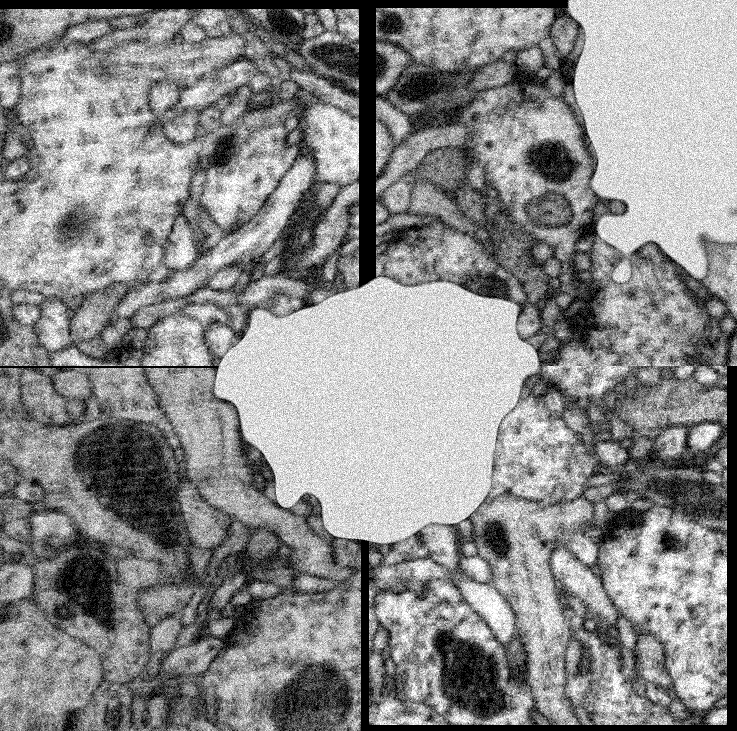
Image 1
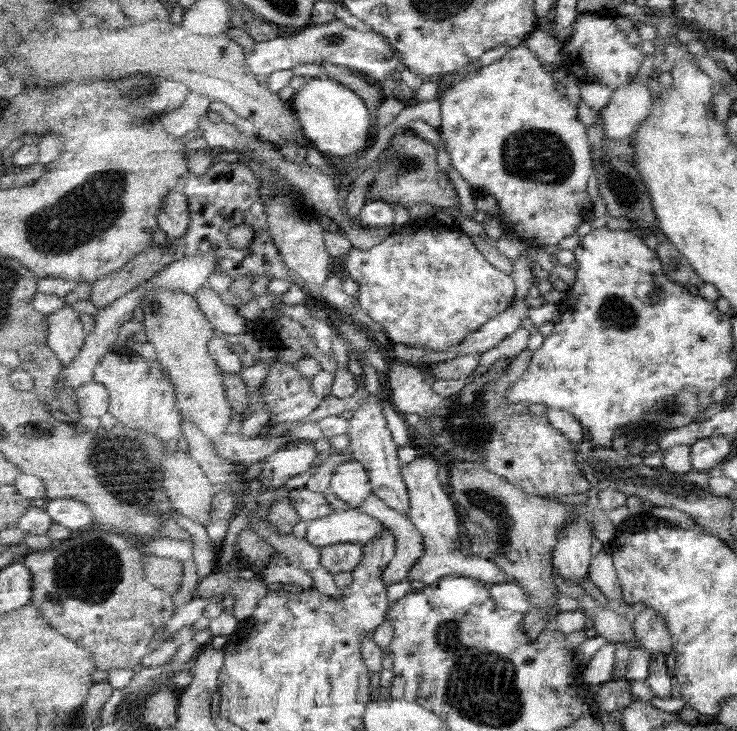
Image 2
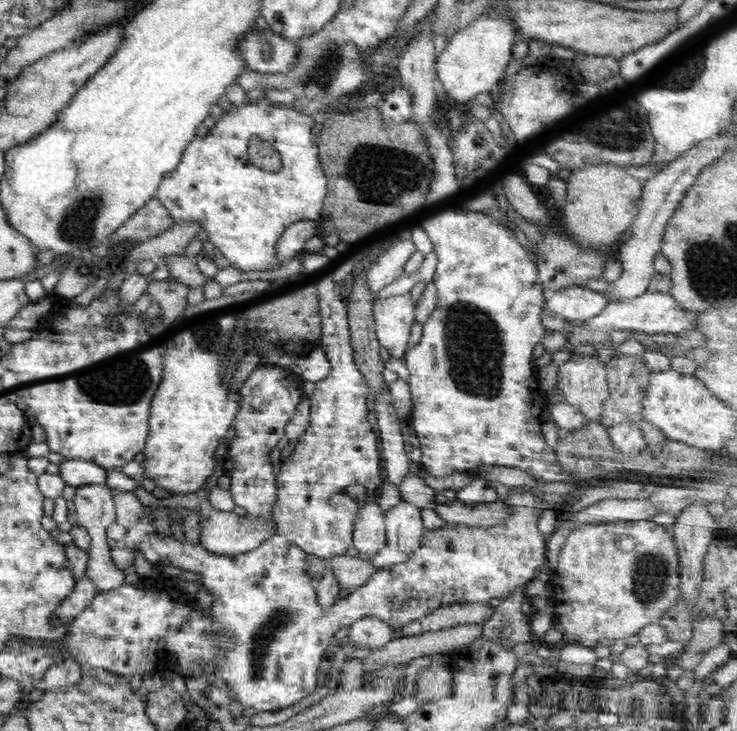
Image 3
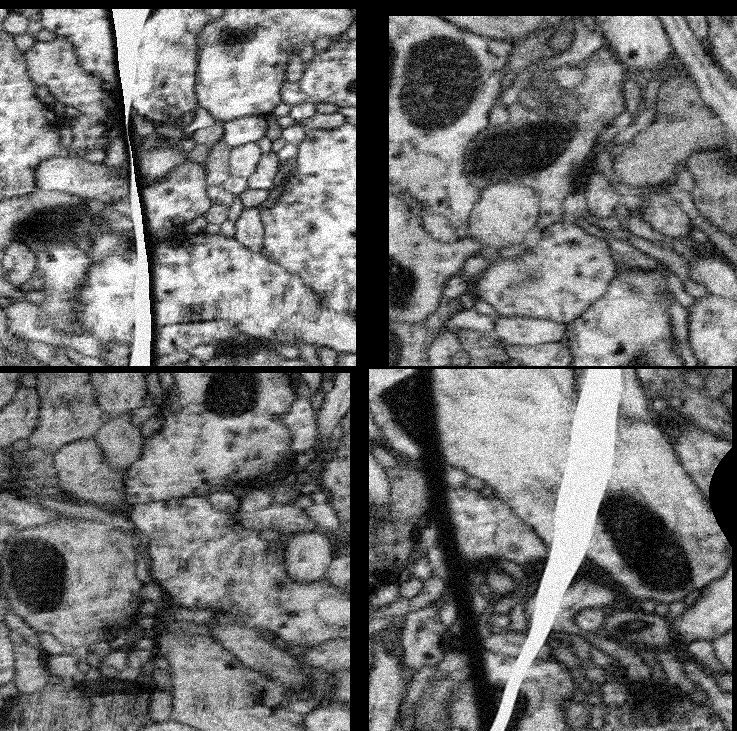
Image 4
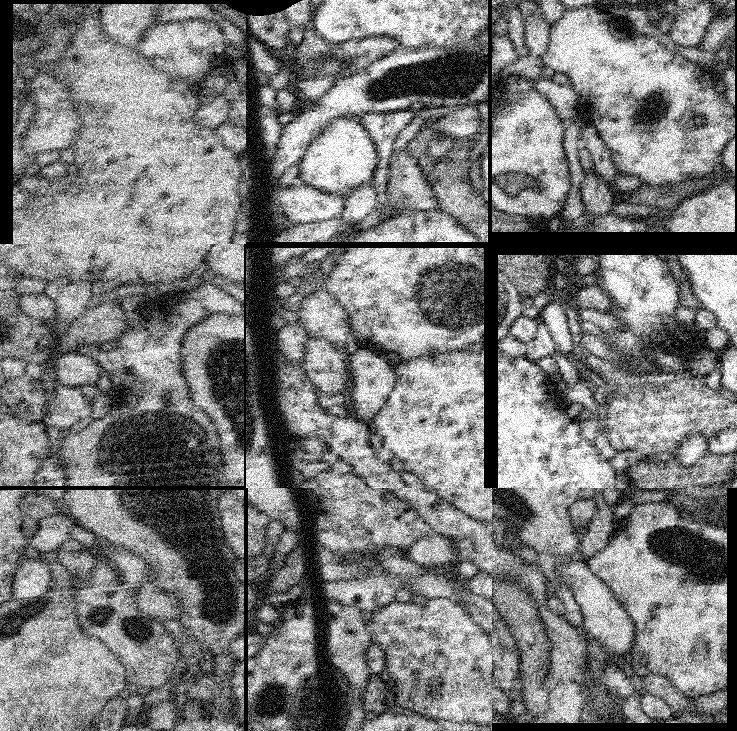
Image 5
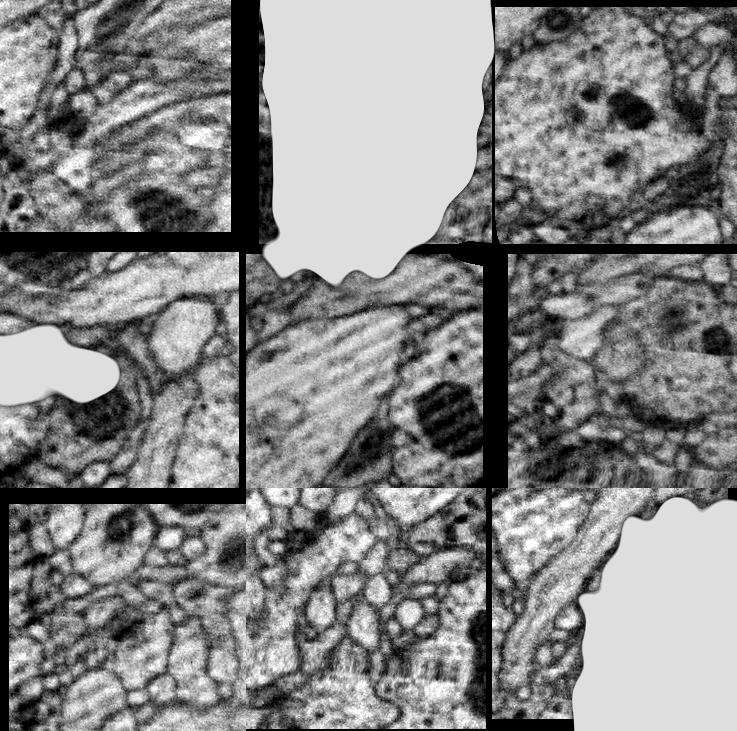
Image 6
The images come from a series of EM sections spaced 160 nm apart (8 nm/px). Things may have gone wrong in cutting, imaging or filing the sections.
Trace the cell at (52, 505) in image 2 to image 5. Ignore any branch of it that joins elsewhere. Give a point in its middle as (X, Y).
(55, 530)

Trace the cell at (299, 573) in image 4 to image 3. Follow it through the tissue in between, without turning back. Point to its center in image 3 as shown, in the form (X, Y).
(401, 525)

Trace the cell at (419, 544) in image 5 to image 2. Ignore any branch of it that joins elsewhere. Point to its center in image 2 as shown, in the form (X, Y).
(410, 548)

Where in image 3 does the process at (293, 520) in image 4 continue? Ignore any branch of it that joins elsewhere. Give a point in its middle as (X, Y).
(451, 513)

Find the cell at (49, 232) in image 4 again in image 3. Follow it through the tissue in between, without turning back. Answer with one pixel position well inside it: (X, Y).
(348, 572)

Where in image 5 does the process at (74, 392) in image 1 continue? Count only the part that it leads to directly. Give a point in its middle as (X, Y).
(76, 370)

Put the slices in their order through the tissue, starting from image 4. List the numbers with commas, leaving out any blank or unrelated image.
4, 3, 6, 2, 1, 5

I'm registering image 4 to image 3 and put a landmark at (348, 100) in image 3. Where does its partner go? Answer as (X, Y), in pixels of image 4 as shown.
(400, 447)

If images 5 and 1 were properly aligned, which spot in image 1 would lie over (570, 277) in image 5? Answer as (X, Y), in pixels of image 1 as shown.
(582, 272)

